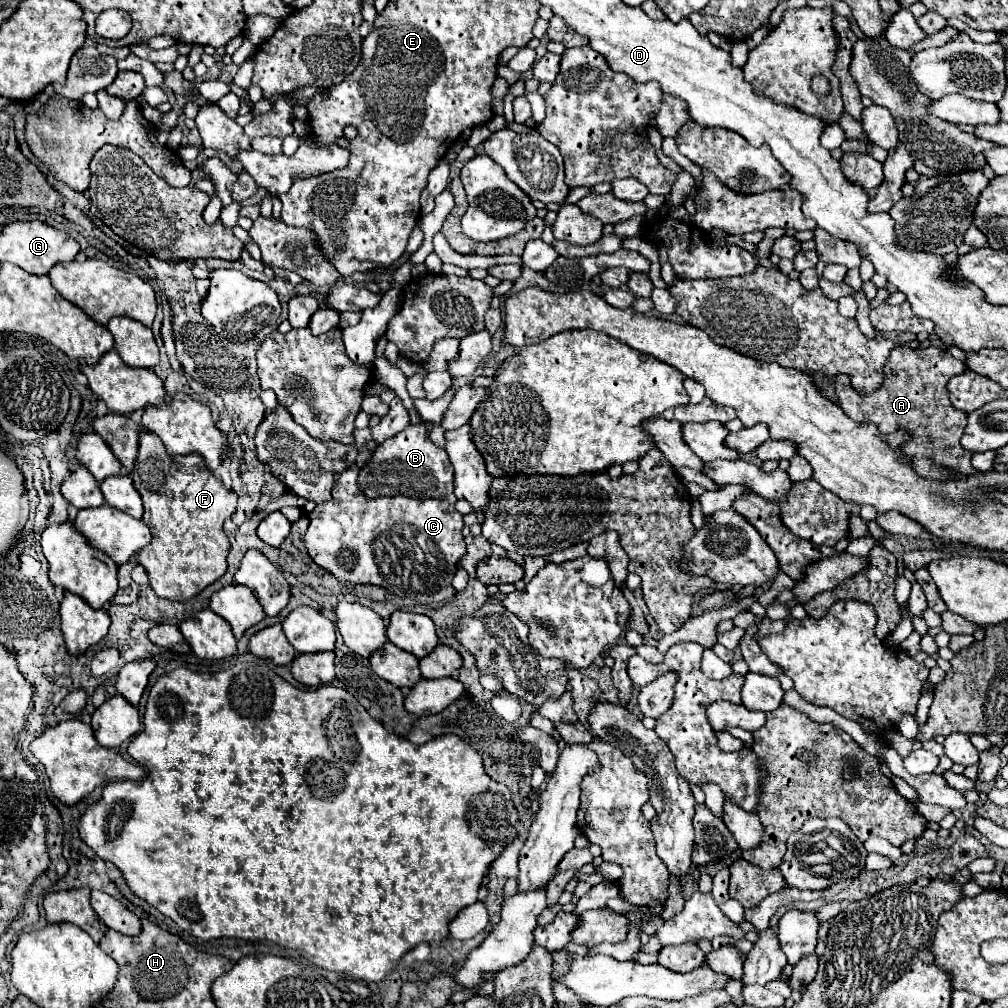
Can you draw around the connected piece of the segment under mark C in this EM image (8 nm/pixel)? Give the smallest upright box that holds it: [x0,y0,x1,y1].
[304,468,466,608]

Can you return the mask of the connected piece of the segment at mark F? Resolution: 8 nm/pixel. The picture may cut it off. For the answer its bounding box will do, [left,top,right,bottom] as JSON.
[132,430,238,602]

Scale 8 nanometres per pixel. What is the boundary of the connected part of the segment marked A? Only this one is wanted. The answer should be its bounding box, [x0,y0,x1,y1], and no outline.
[834,346,976,476]

